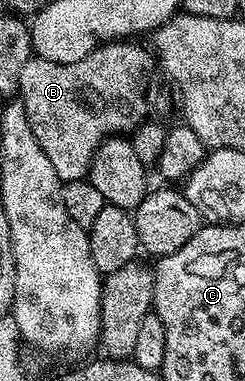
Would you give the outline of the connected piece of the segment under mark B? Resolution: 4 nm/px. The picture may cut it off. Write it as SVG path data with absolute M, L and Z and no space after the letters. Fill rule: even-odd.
M112 41L104 43L101 47L96 47L81 61L73 61L72 63L58 63L57 61L45 61L38 57L28 59L26 65L21 69L21 77L19 78L18 98L25 105L25 113L29 117L29 125L33 125L33 137L37 137L37 145L41 145L41 149L45 149L45 157L49 157L53 169L57 173L57 177L62 179L64 183L73 181L74 179L84 178L91 169L91 156L95 154L100 143L105 137L119 137L124 133L130 133L136 127L148 122L158 111L163 111L167 107L167 103L163 100L163 95L159 92L157 84L151 80L151 70L156 70L157 60L150 50L147 51L143 47L138 47L135 41Z

